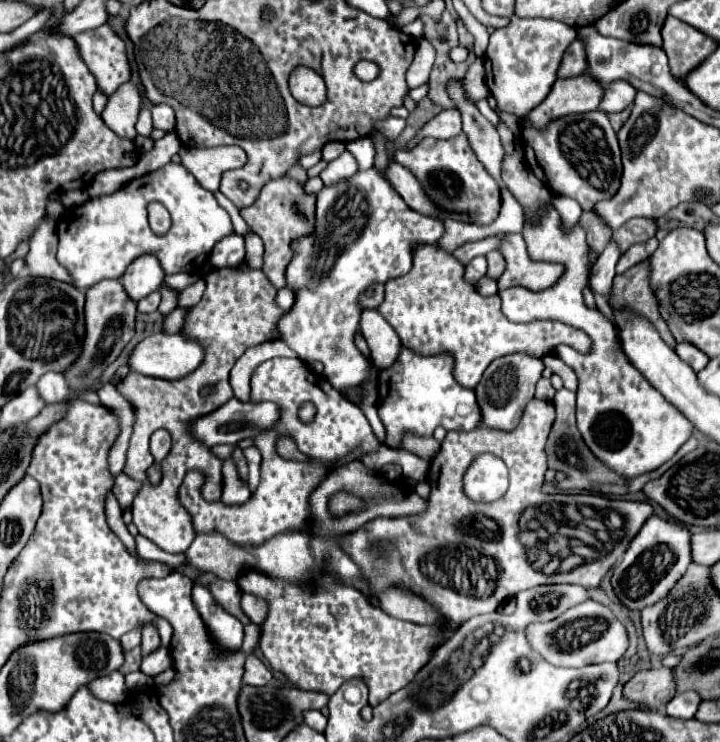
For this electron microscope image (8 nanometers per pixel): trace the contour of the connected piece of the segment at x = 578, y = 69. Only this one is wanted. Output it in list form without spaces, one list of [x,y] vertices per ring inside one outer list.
[[[576,39],[572,41],[572,45],[566,49],[560,69],[558,69],[558,79],[562,77],[578,77],[586,71],[586,57],[584,57],[584,47],[582,43]]]

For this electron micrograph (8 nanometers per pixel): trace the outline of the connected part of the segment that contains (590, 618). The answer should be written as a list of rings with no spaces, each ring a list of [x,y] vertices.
[[[590,599],[570,607],[552,621],[530,623],[526,627],[526,637],[532,649],[540,653],[544,661],[556,667],[586,667],[604,661],[618,661],[628,647],[628,635],[624,625],[612,615],[608,607]]]

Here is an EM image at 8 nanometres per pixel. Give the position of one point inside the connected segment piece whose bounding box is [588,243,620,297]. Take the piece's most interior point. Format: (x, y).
(600, 281)

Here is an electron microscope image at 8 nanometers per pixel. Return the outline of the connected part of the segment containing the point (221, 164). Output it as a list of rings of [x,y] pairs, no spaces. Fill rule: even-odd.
[[[216,147],[216,149],[180,149],[182,165],[196,177],[196,181],[208,189],[218,191],[220,175],[226,169],[236,169],[246,163],[246,153],[236,147]]]

